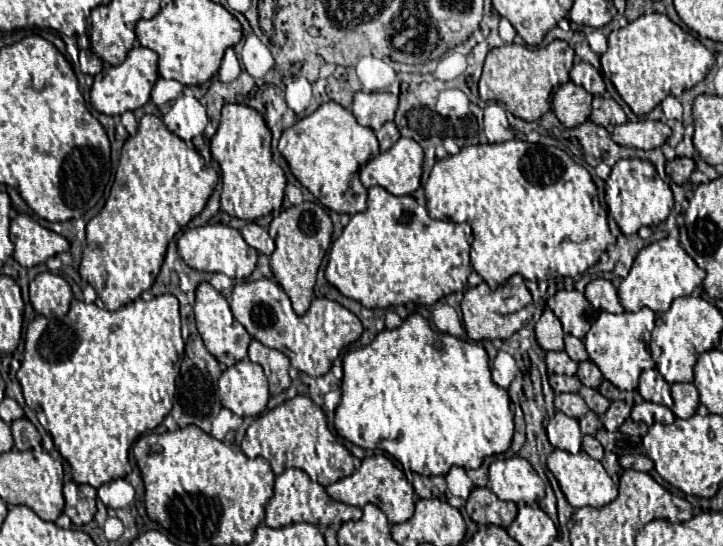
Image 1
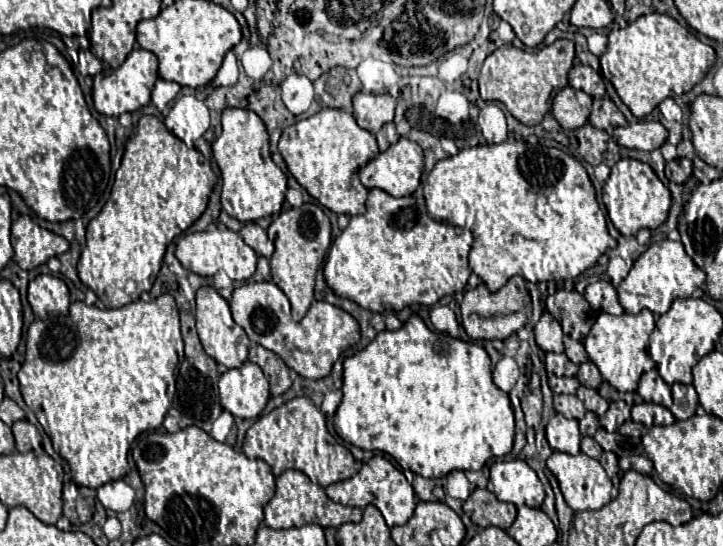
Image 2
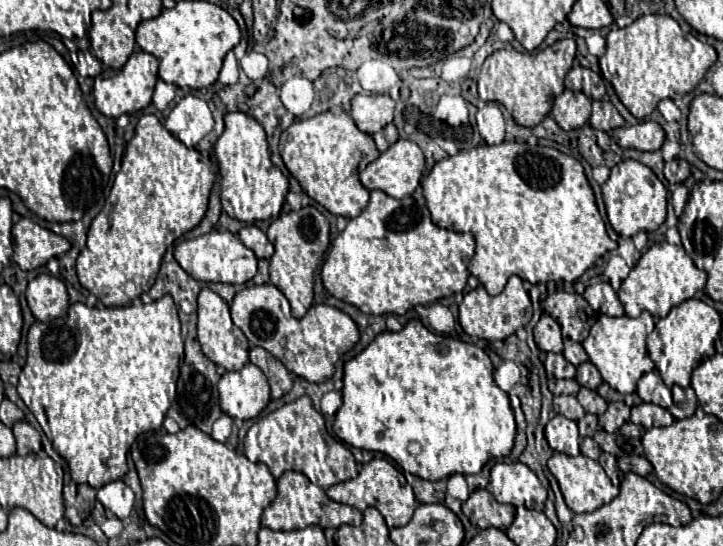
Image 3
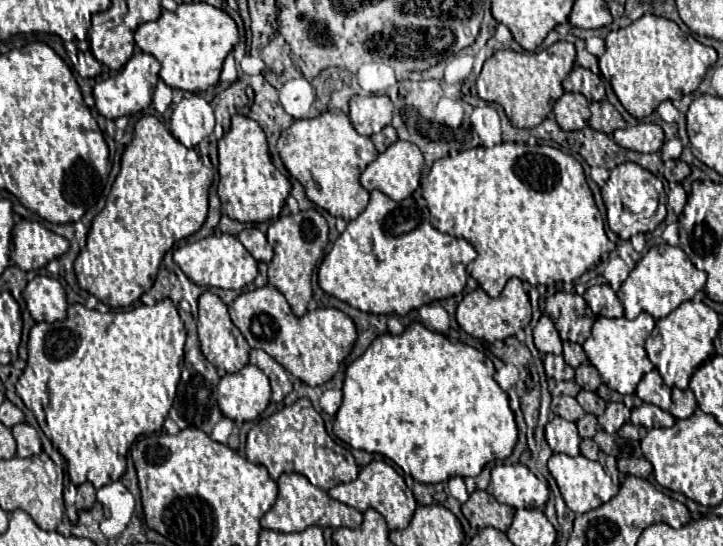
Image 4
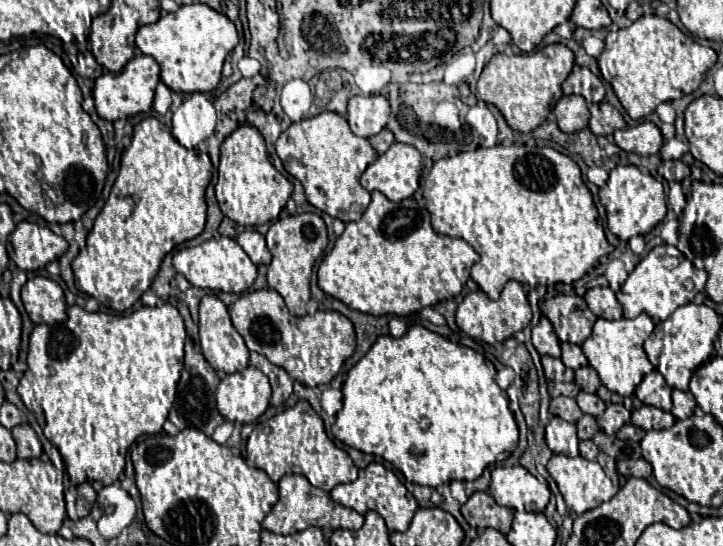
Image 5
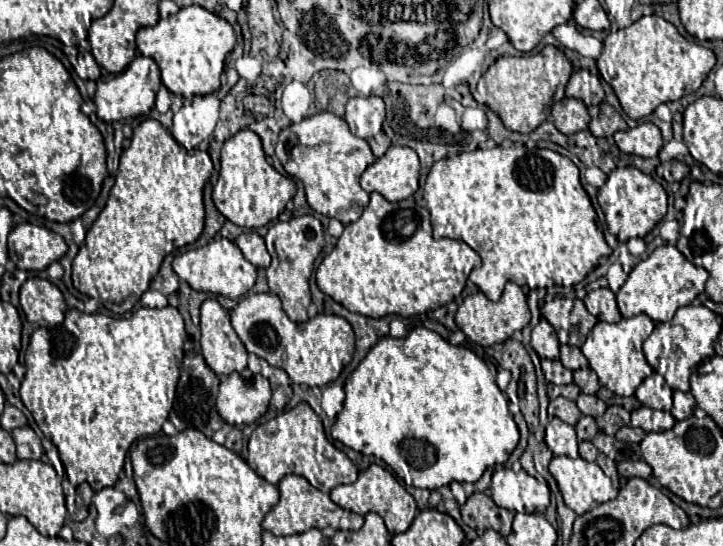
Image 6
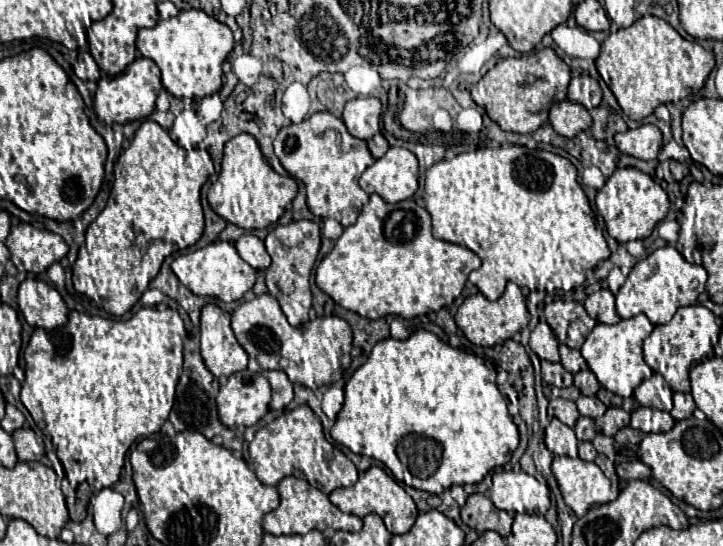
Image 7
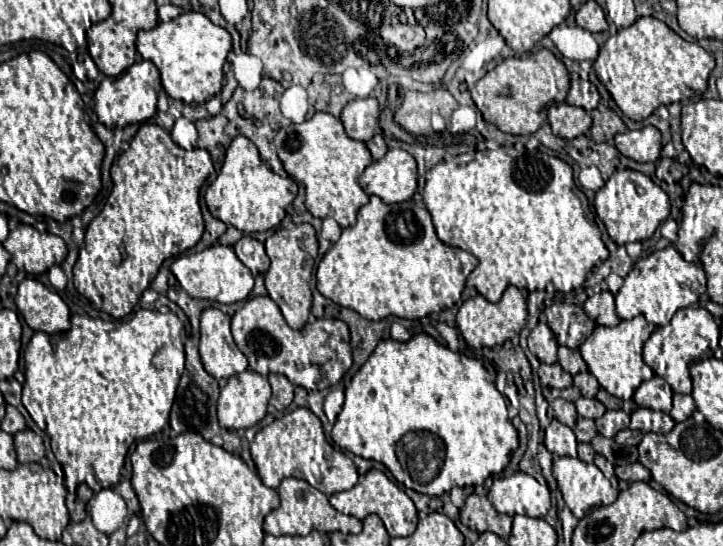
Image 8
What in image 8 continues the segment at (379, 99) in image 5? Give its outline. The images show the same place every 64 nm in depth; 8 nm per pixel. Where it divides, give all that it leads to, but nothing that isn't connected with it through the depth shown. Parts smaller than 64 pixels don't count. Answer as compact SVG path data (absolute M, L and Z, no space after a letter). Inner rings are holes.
M356 98L348 102L342 110L342 124L346 134L354 140L368 142L378 128L378 100L376 98Z

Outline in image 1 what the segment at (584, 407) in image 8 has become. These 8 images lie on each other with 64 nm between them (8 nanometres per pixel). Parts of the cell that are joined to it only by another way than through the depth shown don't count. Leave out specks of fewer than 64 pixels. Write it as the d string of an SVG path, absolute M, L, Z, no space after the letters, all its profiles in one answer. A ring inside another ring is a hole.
M582 386L582 388L578 390L578 394L586 400L588 408L590 408L592 412L596 412L598 416L602 416L602 414L608 410L608 406L610 406L610 402L608 402L608 400L606 400L598 390L594 390L594 388Z

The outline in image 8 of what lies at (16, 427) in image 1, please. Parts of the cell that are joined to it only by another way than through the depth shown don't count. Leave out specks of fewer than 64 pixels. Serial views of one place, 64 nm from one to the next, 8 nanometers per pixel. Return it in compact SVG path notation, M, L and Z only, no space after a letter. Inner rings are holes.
M32 430L16 432L14 446L18 452L18 462L40 462L44 458L44 442Z

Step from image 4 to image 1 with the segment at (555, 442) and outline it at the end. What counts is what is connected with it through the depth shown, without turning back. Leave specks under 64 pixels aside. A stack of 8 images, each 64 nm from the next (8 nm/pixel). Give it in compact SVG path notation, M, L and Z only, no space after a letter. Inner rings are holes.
M556 412L554 418L550 418L548 426L548 440L554 448L566 450L566 452L580 452L580 444L582 444L582 432L578 426L576 418L570 418L562 412Z

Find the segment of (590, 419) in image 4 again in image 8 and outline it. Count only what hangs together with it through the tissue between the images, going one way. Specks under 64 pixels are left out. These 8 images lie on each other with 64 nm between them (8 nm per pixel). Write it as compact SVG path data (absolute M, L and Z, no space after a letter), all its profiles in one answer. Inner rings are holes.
M578 418L576 428L574 428L574 434L576 434L578 442L590 442L598 432L596 432L596 426L594 426L592 420L588 420L588 418Z

